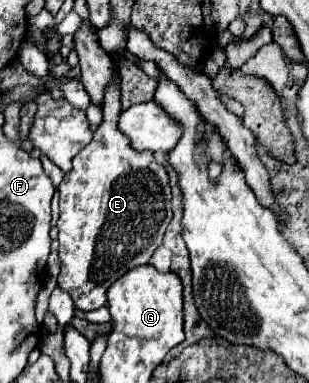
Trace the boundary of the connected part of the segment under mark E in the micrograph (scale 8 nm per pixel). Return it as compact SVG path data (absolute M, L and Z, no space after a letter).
M113 83L105 93L103 103L103 123L93 133L93 141L81 149L73 159L73 169L65 173L59 185L59 207L61 217L57 221L59 229L59 259L61 273L57 285L67 291L81 311L93 311L107 303L107 289L125 271L137 265L149 263L153 251L161 245L163 233L171 221L171 187L167 169L155 161L151 151L135 151L129 139L119 131L117 119L121 113L121 91Z

